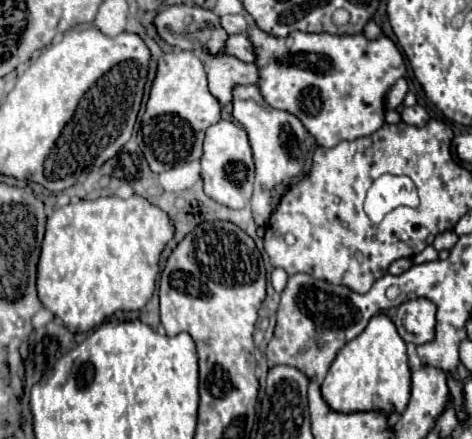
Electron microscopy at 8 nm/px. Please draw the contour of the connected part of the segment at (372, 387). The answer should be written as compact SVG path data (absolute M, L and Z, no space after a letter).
M386 314L374 316L366 330L338 352L320 390L330 410L340 414L382 412L384 416L390 416L392 412L400 414L406 410L410 400L410 366L406 344Z

